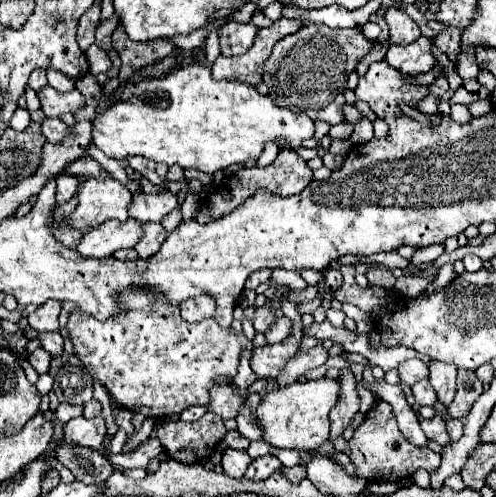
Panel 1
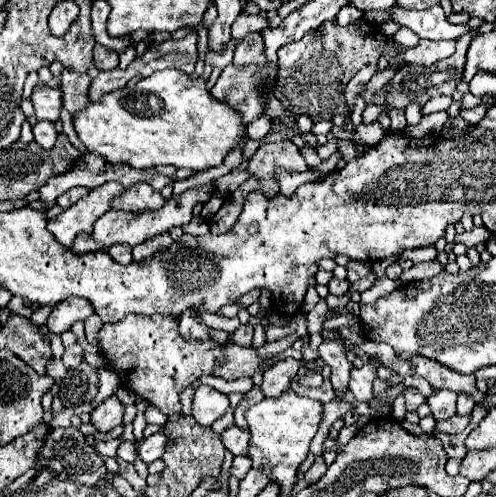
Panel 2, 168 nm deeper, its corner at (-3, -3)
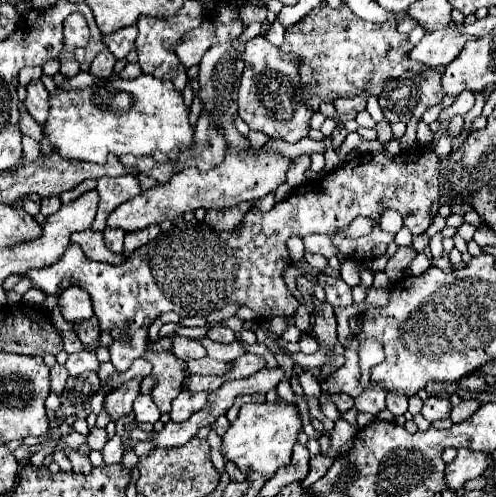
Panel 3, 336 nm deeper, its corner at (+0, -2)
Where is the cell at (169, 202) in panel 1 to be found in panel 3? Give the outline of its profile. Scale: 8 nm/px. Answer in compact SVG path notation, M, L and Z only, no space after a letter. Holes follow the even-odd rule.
M126 174L118 178L100 178L96 190L100 192L100 204L98 204L98 214L92 222L94 230L104 230L106 218L114 208L142 194L142 186L134 174Z

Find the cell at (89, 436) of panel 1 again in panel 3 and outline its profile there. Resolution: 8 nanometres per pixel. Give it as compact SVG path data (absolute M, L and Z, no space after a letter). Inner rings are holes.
M130 380L106 396L104 410L110 414L110 418L114 422L132 412L132 402L136 400L138 390L140 390L140 380Z

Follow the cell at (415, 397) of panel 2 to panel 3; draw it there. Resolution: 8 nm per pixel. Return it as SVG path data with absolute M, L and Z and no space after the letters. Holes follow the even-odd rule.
M388 392L386 397L386 408L388 408L394 416L406 414L406 412L408 412L408 396L406 396L406 394Z

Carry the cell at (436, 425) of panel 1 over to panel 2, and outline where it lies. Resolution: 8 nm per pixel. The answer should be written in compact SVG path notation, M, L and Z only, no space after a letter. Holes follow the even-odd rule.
M453 415L445 421L437 421L437 429L443 431L443 433L449 433L449 435L455 435L455 433L461 433L469 425L469 421L471 421L469 415L465 415L465 417L463 415Z

